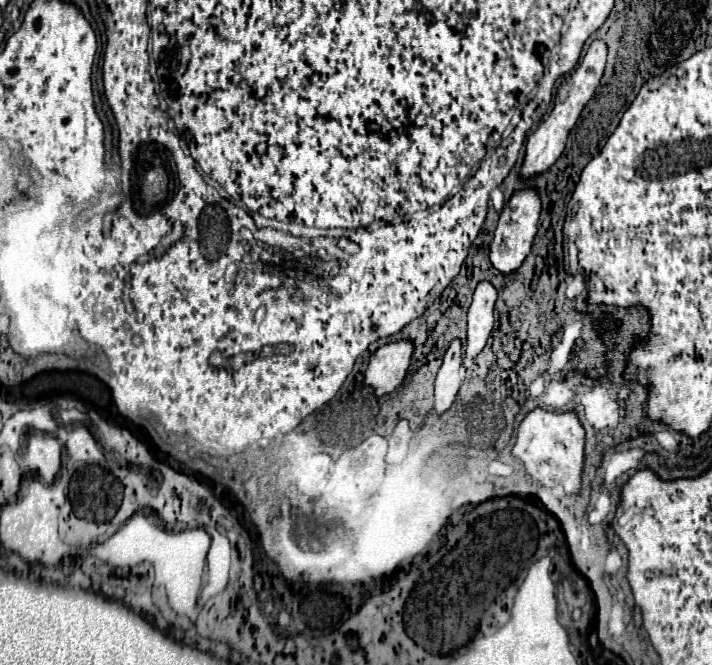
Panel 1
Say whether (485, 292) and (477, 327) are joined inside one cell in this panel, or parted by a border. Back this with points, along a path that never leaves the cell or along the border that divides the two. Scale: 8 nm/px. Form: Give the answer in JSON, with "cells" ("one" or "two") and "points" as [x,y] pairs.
{"cells":"one","points":[[477,309]]}

